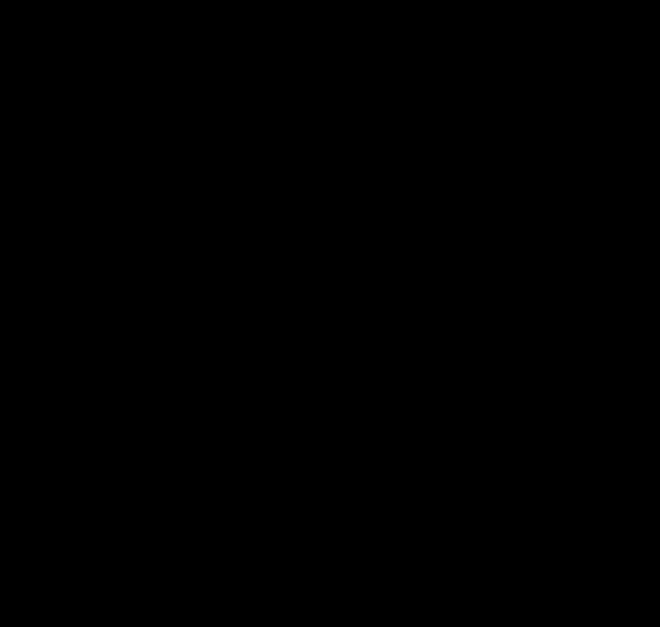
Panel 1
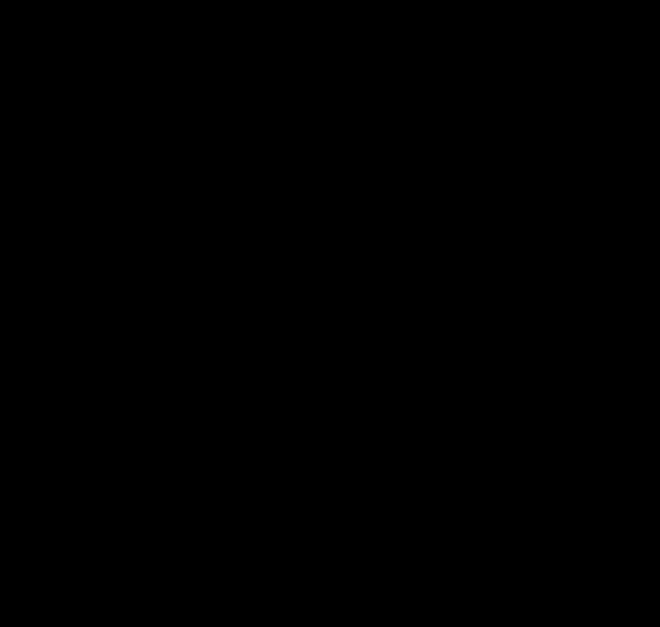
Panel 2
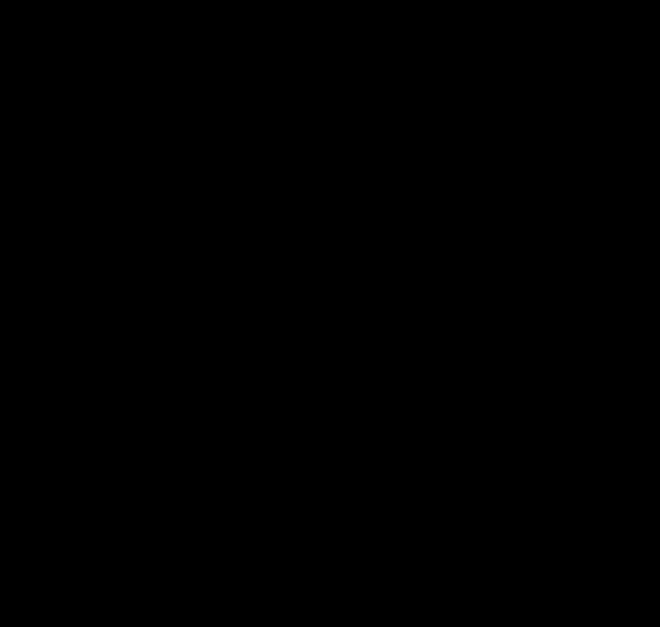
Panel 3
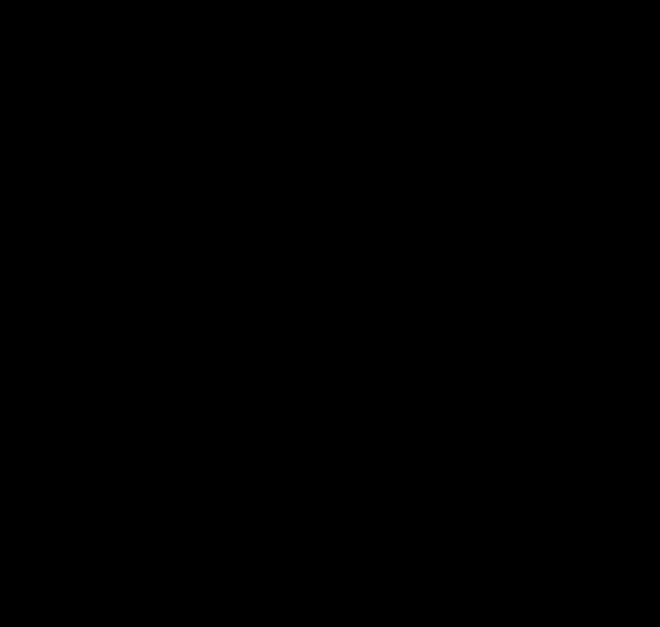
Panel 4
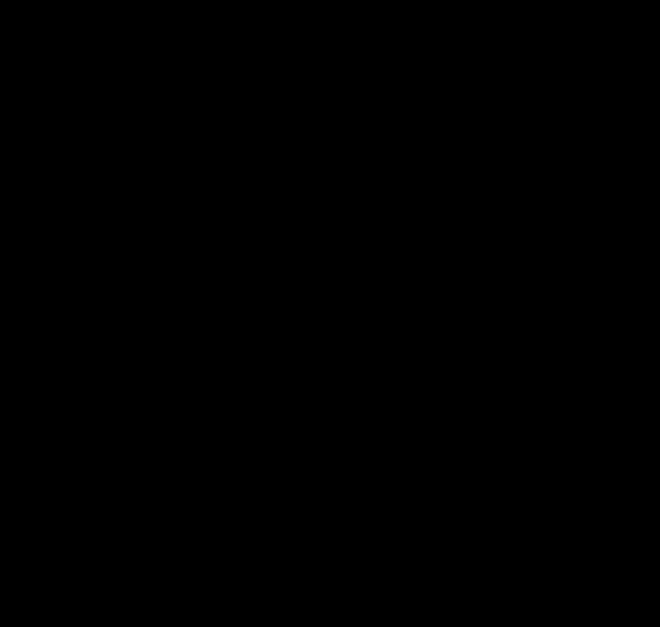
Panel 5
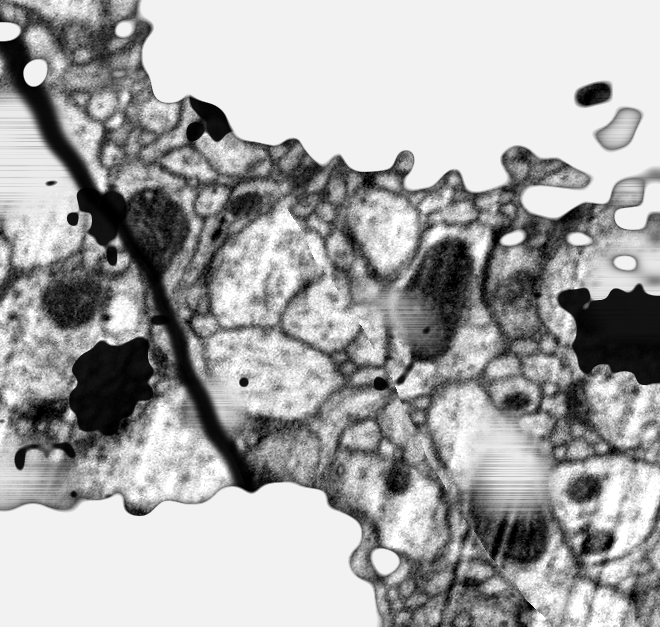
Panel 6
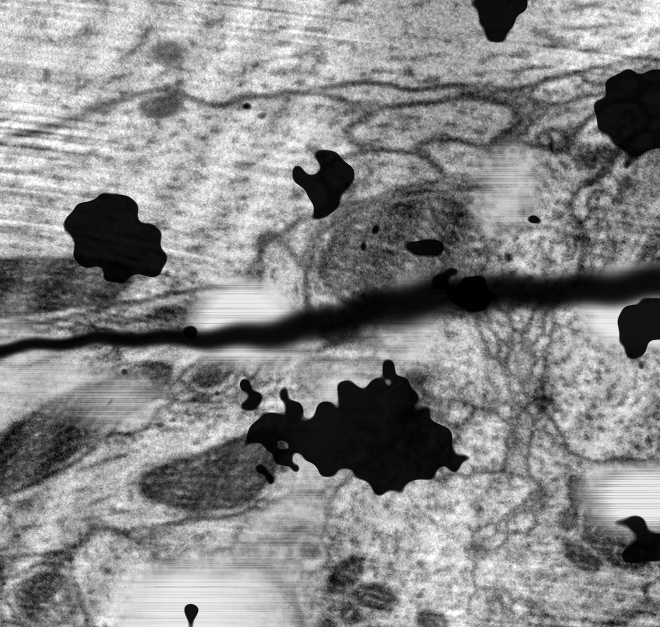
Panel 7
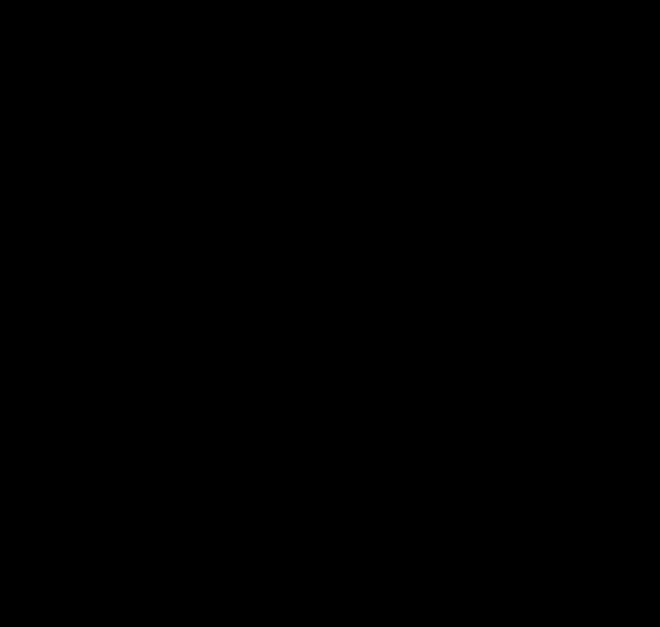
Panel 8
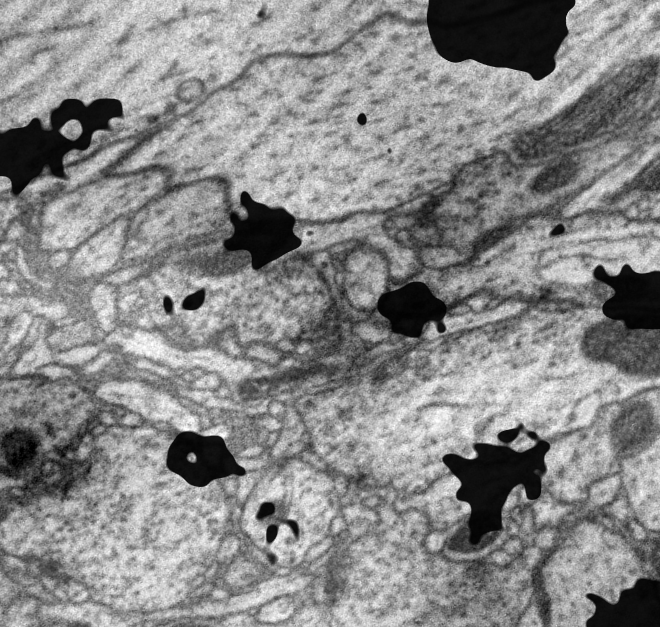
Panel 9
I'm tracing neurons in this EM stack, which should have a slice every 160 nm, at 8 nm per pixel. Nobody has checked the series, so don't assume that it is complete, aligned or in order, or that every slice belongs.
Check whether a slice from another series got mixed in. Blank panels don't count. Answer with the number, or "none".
6

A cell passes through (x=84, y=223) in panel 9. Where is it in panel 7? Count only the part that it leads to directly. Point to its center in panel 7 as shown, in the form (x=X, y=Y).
(x=476, y=122)

